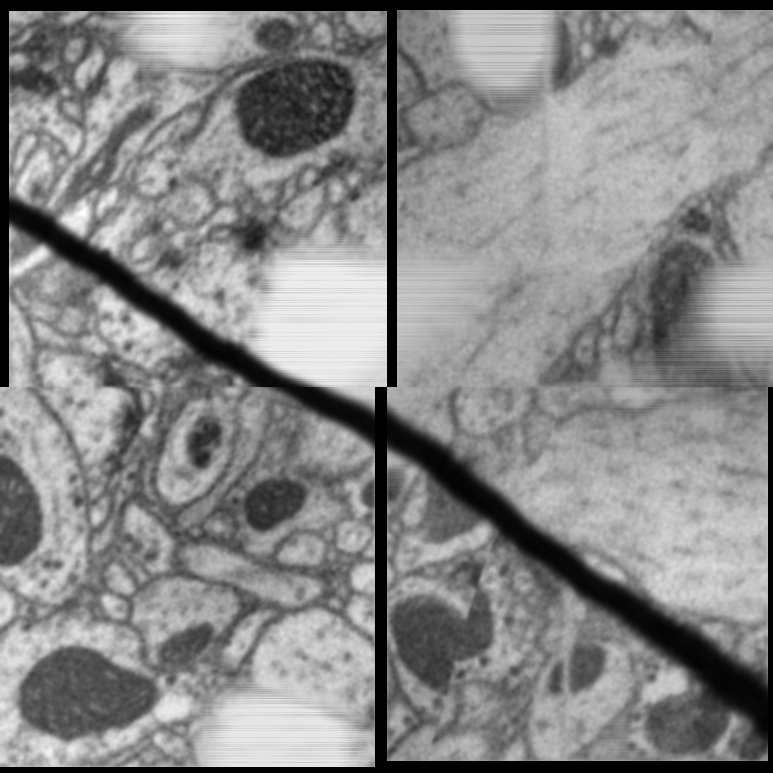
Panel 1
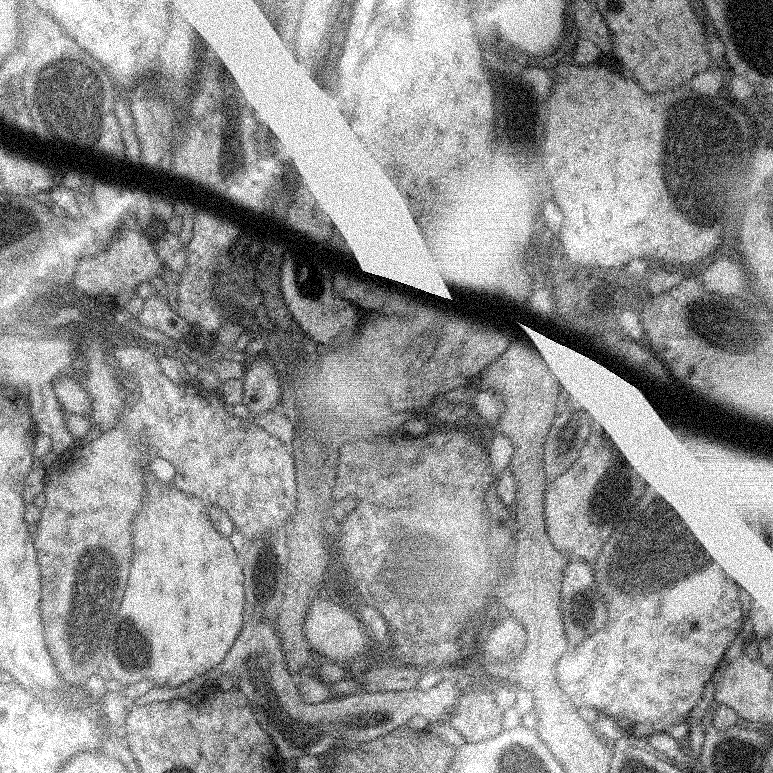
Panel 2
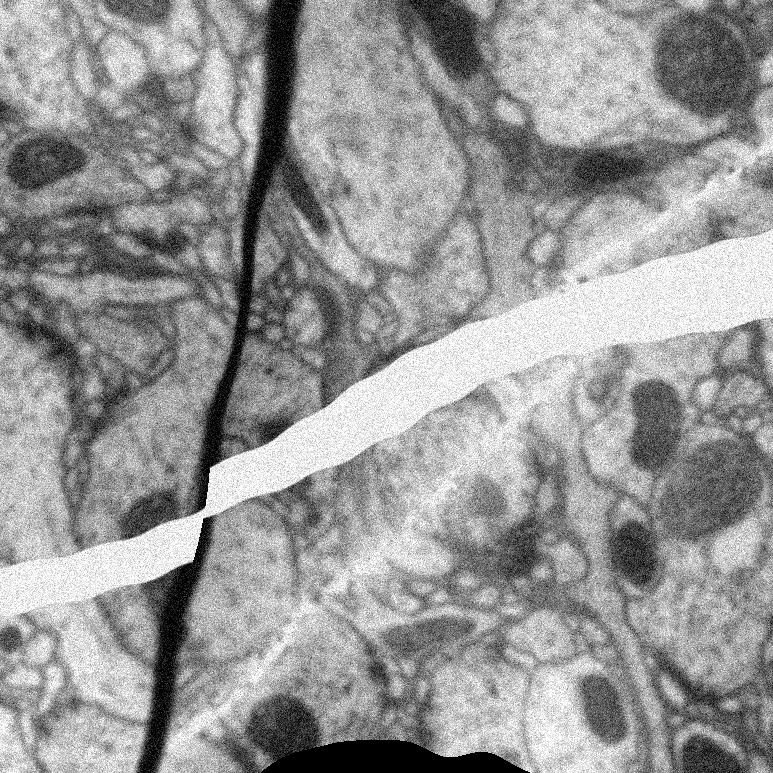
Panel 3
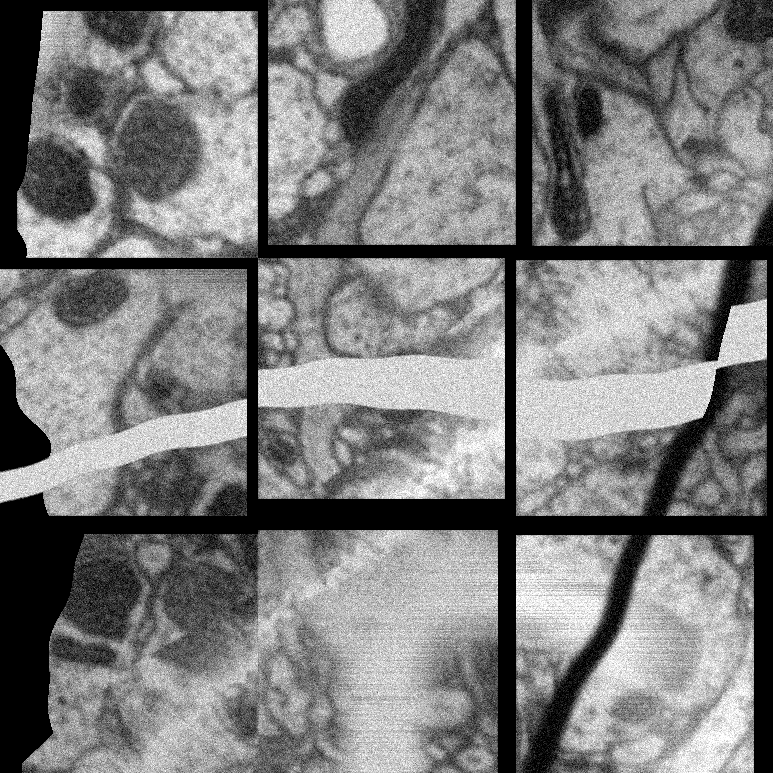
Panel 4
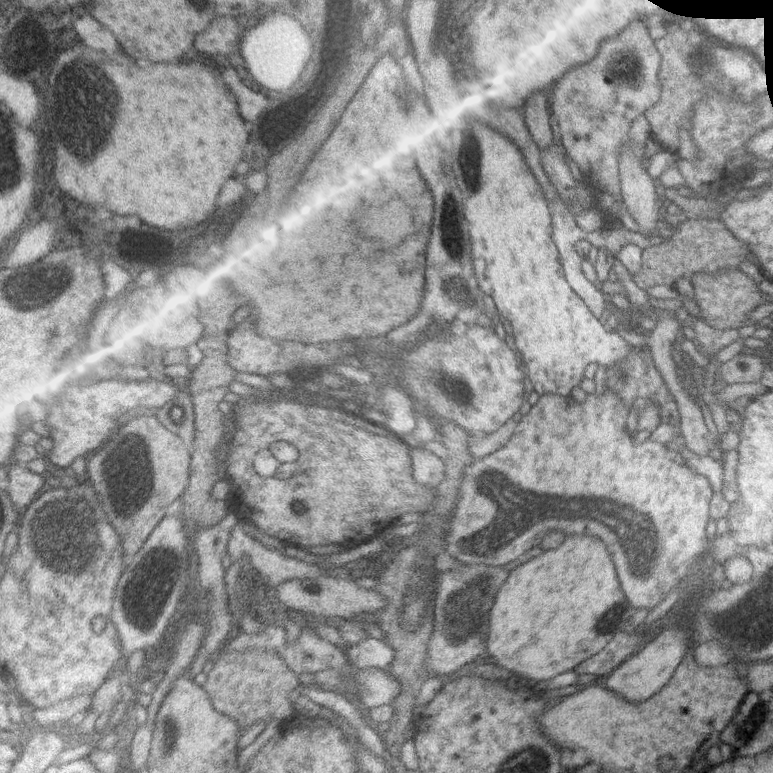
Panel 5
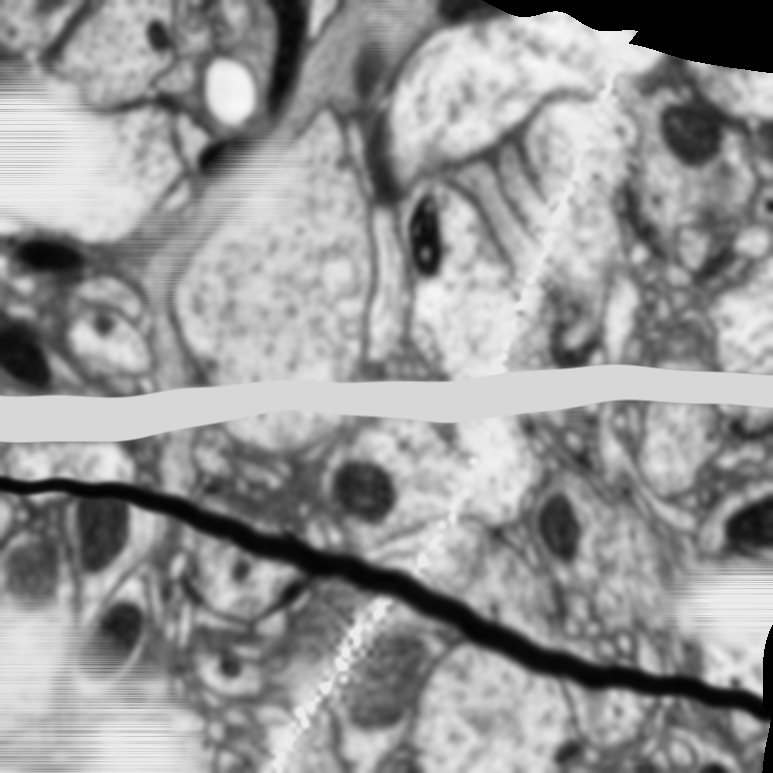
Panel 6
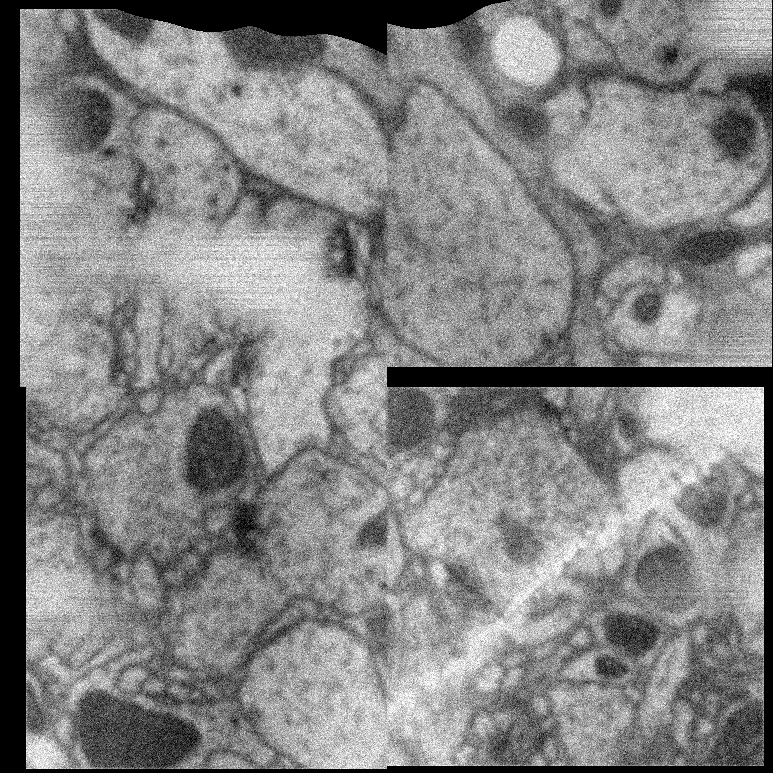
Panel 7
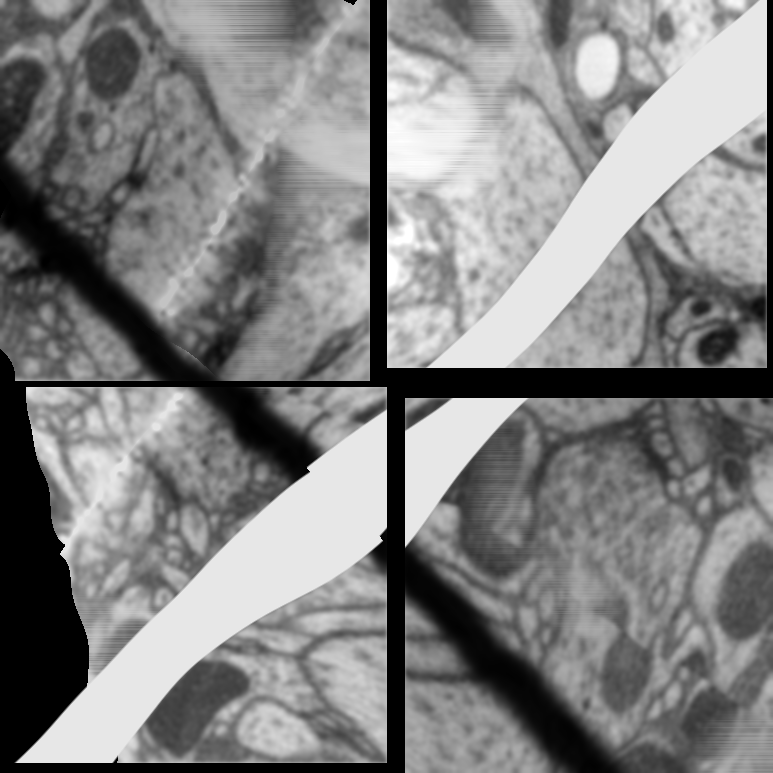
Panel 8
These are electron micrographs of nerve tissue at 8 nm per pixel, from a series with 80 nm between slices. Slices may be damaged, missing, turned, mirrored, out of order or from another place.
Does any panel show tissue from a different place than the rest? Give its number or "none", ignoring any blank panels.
1

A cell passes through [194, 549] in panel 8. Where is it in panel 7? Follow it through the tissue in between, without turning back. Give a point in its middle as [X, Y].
[150, 592]

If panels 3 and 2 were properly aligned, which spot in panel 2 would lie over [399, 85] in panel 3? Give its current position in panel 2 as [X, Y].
[465, 170]

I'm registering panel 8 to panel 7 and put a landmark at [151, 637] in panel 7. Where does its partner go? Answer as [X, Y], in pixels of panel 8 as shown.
[183, 561]

